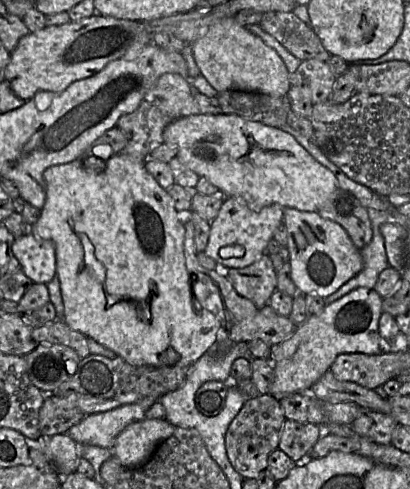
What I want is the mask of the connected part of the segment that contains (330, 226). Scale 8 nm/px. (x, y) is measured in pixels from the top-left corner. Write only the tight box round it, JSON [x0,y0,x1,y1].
[283,208,363,298]

